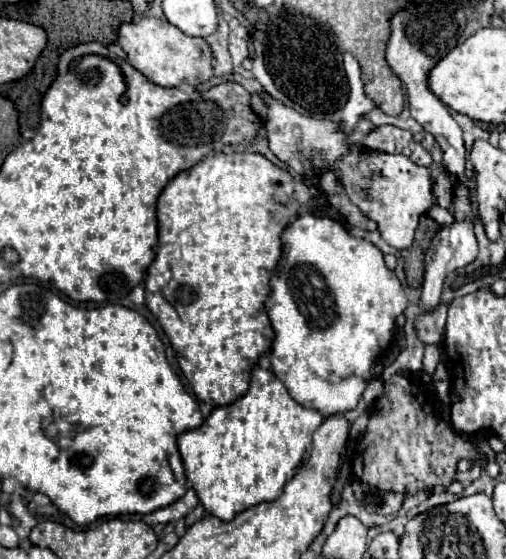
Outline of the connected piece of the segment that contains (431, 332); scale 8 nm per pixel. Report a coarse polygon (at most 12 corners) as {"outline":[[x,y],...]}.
{"outline":[[447,304],[423,312],[415,326],[425,344],[441,344]]}

